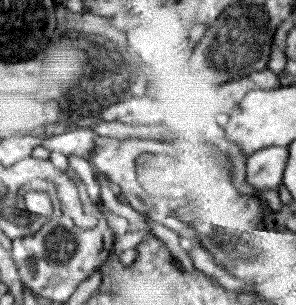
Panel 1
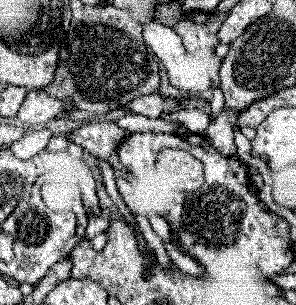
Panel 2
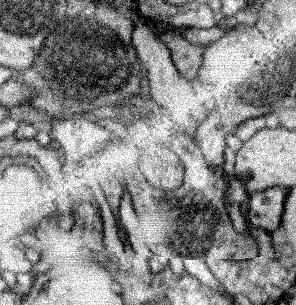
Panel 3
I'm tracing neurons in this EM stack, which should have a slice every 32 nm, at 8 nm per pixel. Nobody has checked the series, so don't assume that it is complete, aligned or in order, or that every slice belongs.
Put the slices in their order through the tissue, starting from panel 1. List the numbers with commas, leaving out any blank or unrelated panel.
1, 2, 3

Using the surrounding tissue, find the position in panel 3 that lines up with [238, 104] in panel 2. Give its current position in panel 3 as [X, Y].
[232, 114]

